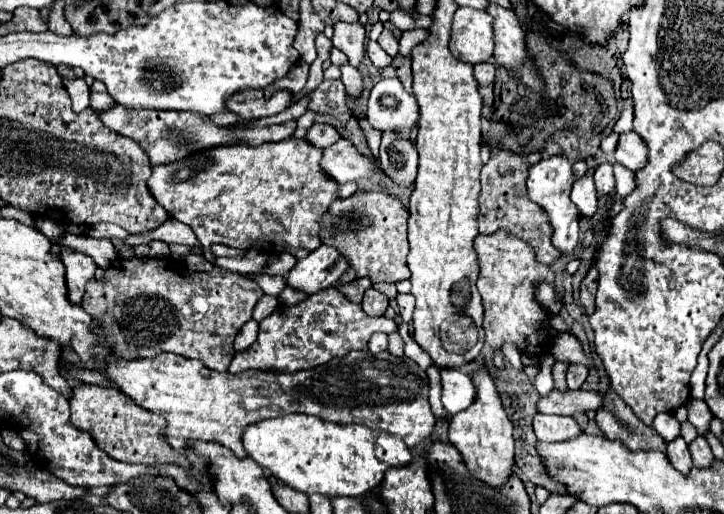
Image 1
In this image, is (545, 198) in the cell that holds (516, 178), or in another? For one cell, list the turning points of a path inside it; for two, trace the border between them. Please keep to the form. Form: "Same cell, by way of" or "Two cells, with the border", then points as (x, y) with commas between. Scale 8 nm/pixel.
Two cells, with the border (529, 166), (526, 187), (528, 198), (544, 210), (545, 215), (548, 217), (549, 227), (553, 230), (552, 244), (562, 256)

